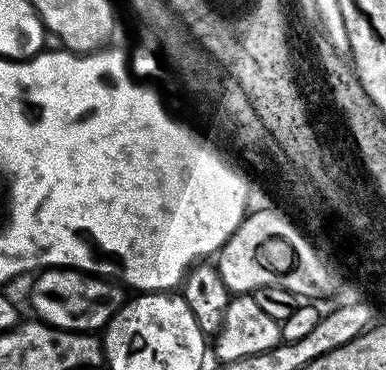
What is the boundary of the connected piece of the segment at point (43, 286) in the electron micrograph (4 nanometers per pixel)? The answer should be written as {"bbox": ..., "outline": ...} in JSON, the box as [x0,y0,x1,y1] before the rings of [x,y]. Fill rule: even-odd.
{"bbox":[32,268,122,331],"outline":[[[44,268],[33,278],[36,278],[32,282],[32,310],[36,313],[33,315],[59,330],[103,331],[122,302],[119,285],[107,278],[86,274],[82,270]]]}

